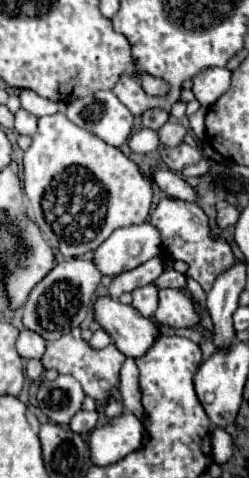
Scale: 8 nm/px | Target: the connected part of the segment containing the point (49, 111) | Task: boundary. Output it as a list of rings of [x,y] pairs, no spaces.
[[[23,89],[23,93],[21,93],[19,99],[21,99],[21,107],[27,109],[29,113],[37,115],[37,117],[53,115],[57,111],[65,111],[65,105],[63,103],[51,101],[51,99],[43,99],[35,91],[29,91],[29,89]]]

